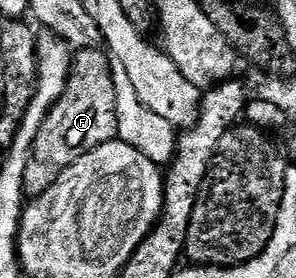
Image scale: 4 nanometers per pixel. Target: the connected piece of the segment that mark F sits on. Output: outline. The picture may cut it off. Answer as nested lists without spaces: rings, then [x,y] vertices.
[[[100,48],[77,49],[72,68],[68,71],[64,95],[49,110],[32,145],[24,173],[25,195],[29,199],[41,198],[66,167],[73,166],[78,159],[86,156],[86,152],[113,141],[118,134],[118,124],[116,85],[112,79],[109,55]]]

